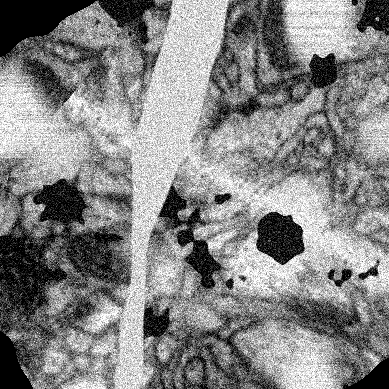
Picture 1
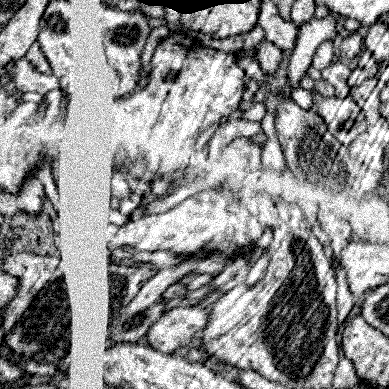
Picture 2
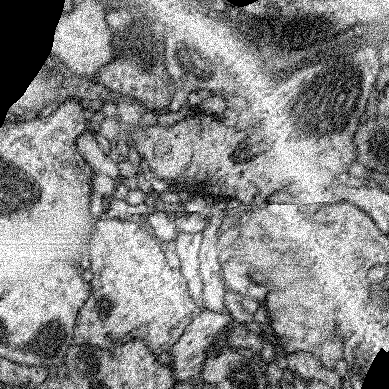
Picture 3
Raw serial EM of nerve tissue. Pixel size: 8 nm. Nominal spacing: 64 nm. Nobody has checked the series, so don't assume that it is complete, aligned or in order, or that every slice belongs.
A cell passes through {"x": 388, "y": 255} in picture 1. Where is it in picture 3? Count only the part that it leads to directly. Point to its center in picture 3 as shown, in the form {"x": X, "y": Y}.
{"x": 36, "y": 321}

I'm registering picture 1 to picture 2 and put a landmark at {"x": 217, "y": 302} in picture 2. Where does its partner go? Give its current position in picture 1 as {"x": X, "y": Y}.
{"x": 144, "y": 62}

